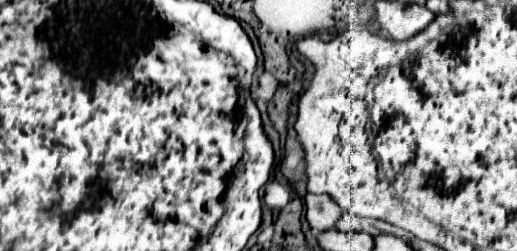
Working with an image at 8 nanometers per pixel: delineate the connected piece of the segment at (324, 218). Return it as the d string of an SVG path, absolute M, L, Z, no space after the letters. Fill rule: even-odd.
M306 195L306 219L312 227L312 233L324 233L328 229L336 229L336 221L342 217L342 209L328 195Z

